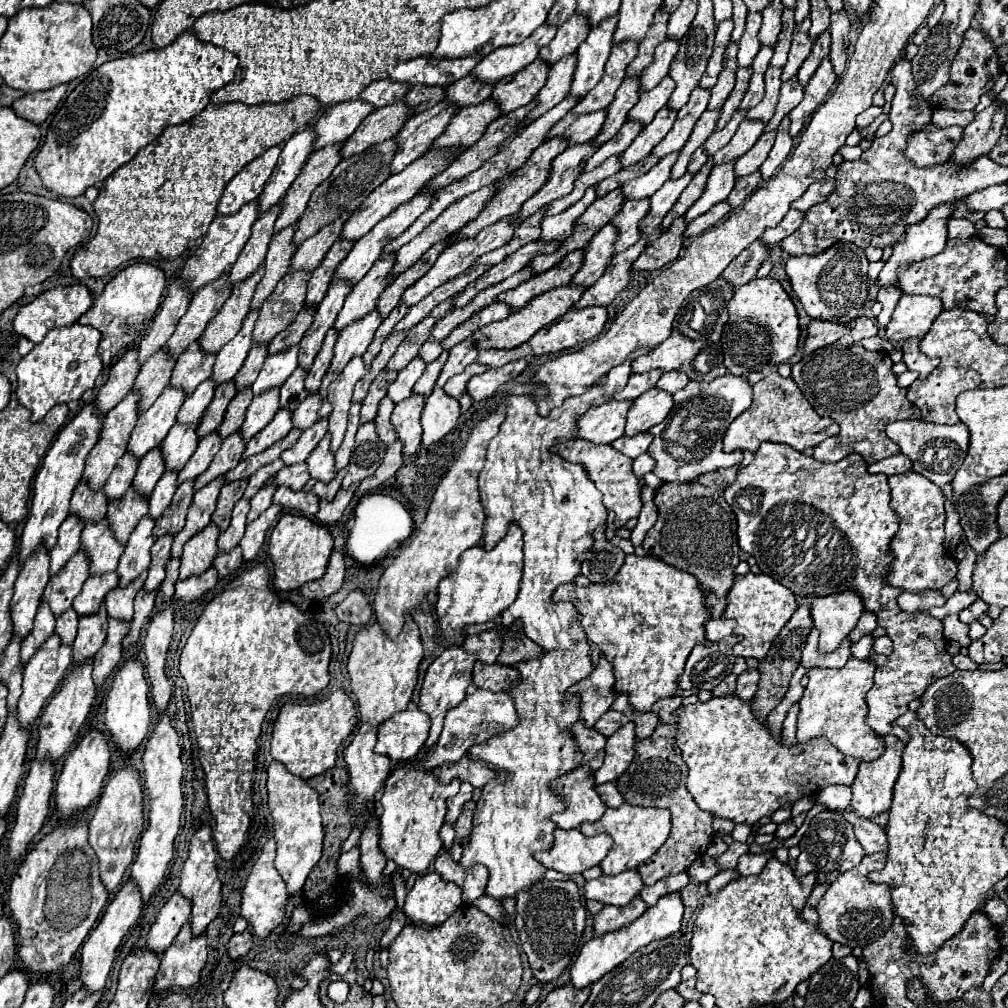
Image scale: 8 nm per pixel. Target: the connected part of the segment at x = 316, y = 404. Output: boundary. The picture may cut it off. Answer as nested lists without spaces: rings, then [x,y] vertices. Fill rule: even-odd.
[[[314,393],[314,395],[308,395],[302,403],[300,403],[300,407],[292,413],[292,423],[294,423],[294,427],[296,429],[308,429],[308,427],[312,427],[316,421],[320,421],[320,419],[326,419],[328,415],[330,415],[330,405],[328,405],[328,401],[326,399],[322,399],[318,393]]]

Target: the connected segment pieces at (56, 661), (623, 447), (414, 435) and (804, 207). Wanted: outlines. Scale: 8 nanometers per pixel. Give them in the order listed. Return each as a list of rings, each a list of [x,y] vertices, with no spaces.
[[[56,635],[50,637],[50,641],[46,641],[38,653],[32,657],[32,661],[24,667],[24,681],[22,681],[22,697],[18,703],[18,721],[24,729],[28,729],[42,713],[44,703],[52,697],[54,689],[60,685],[60,681],[66,677],[66,671],[72,663],[72,649],[70,645],[62,645],[60,639]]]
[[[642,431],[642,433],[638,433],[638,435],[634,435],[634,437],[626,437],[626,435],[624,435],[624,437],[616,439],[616,441],[612,443],[612,447],[616,447],[616,449],[618,449],[620,453],[624,453],[624,455],[636,459],[638,455],[642,455],[642,453],[648,449],[650,441],[652,441],[652,435],[650,435],[648,431]]]
[[[412,395],[410,399],[406,399],[394,407],[392,425],[396,429],[398,439],[404,445],[404,449],[402,449],[404,459],[412,457],[422,441],[422,425],[420,425],[422,405],[424,405],[424,397]]]
[[[832,163],[832,165],[826,169],[826,177],[824,177],[822,181],[812,183],[812,185],[806,189],[806,193],[792,203],[792,207],[794,207],[794,209],[800,209],[800,211],[808,211],[812,205],[816,205],[816,203],[820,203],[820,201],[826,201],[830,193],[824,193],[824,191],[828,191],[830,187],[834,187],[834,175],[836,175],[836,171],[838,171],[838,165]]]

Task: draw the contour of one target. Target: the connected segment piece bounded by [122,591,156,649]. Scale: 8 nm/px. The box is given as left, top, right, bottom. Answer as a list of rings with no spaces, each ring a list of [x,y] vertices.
[[[140,591],[136,595],[136,601],[134,601],[134,619],[132,619],[132,625],[130,625],[130,633],[124,637],[124,649],[128,649],[130,645],[134,645],[138,639],[140,639],[140,631],[142,627],[150,621],[150,615],[152,615],[152,609],[154,609],[154,599],[156,599],[156,593],[144,593]]]

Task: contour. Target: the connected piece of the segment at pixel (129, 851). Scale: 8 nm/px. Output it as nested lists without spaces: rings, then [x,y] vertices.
[[[130,767],[116,771],[102,791],[102,797],[96,805],[96,813],[94,813],[94,817],[90,821],[90,829],[88,829],[88,843],[98,857],[100,879],[110,895],[118,889],[128,865],[134,859],[134,847],[144,829],[142,807],[144,807],[144,795],[142,795],[142,785],[140,785],[138,773]]]

